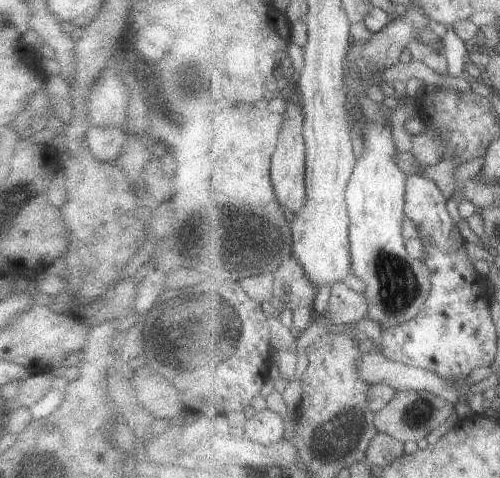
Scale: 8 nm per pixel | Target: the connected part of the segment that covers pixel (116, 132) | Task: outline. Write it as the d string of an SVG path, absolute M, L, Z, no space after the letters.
M90 126L86 134L86 144L100 162L116 162L120 158L124 144L126 144L126 133L123 127L100 128Z

